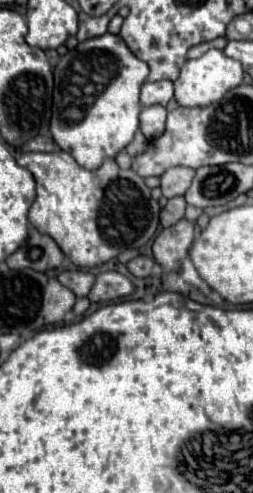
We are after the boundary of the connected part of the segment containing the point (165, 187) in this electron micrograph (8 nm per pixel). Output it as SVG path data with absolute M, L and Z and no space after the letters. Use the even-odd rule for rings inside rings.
M173 167L173 169L167 169L163 175L161 175L161 191L167 199L171 197L177 197L177 195L183 195L191 181L193 181L193 175L195 171L189 169L189 167Z

